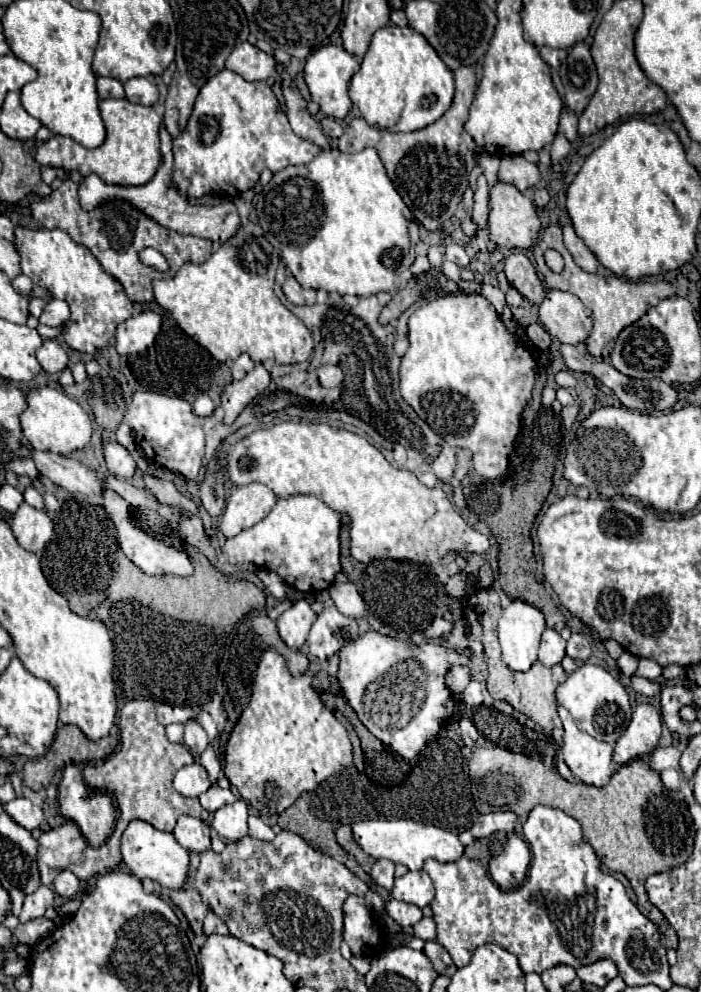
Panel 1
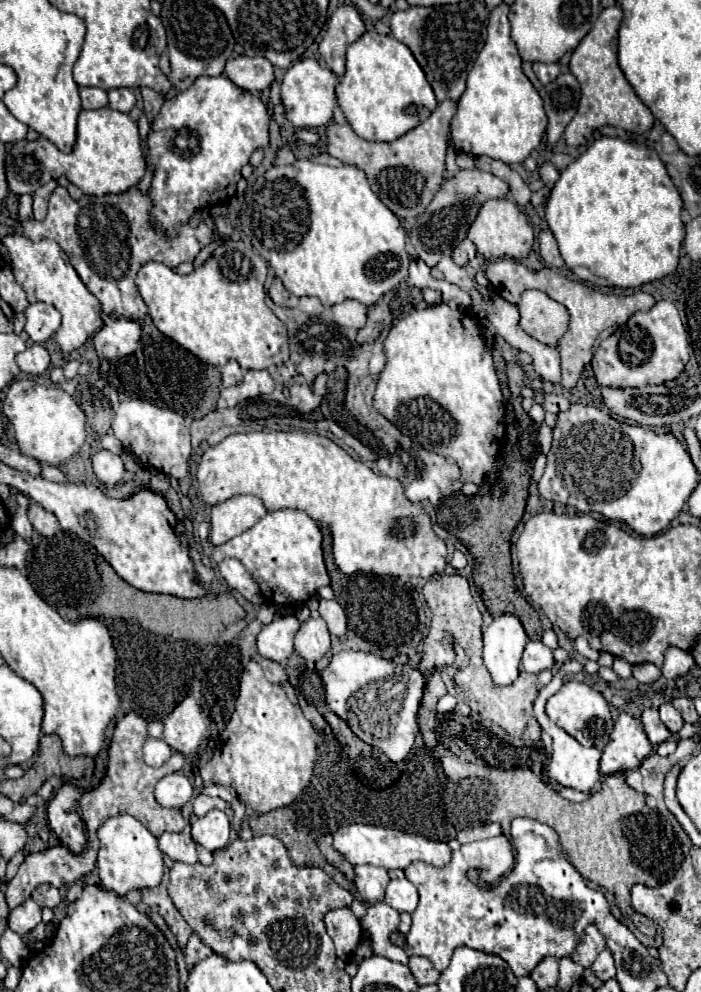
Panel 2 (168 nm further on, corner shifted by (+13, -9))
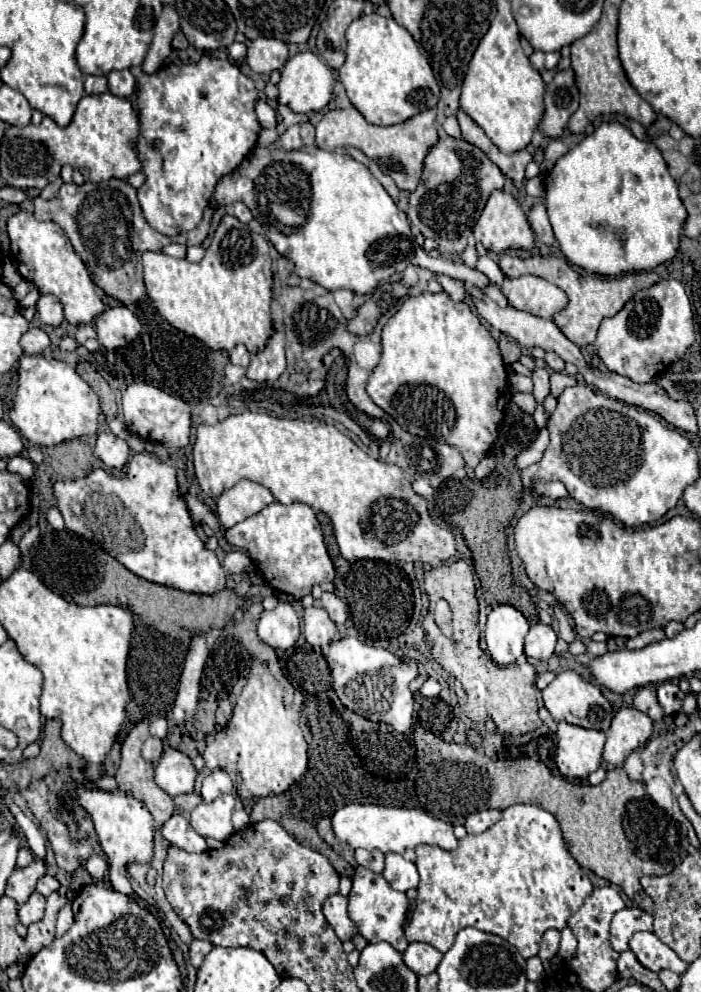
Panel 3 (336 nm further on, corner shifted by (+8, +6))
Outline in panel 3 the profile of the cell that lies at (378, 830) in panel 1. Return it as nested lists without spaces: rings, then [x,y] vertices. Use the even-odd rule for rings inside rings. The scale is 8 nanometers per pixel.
[[[345,805],[337,809],[331,817],[335,835],[349,843],[353,849],[379,849],[383,853],[403,853],[405,849],[415,849],[417,845],[439,845],[441,849],[455,849],[457,837],[453,835],[453,825],[431,817],[423,809],[405,807],[383,807],[383,805]]]

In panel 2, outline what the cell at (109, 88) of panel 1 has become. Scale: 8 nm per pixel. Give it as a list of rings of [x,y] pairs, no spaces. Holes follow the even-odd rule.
[[[80,88],[82,108],[104,108],[108,106],[108,94],[100,88]]]

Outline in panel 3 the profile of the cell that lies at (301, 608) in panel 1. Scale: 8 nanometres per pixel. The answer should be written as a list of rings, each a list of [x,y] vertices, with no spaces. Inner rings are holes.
[[[279,603],[271,611],[263,611],[257,623],[257,635],[273,649],[289,649],[299,639],[299,617],[289,603]]]

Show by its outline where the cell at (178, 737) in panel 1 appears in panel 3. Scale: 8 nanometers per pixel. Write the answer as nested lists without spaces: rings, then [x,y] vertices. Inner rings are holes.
[[[149,737],[145,743],[143,743],[143,749],[141,749],[141,755],[145,761],[151,761],[151,763],[157,763],[161,753],[163,753],[163,741],[157,739],[157,737]]]

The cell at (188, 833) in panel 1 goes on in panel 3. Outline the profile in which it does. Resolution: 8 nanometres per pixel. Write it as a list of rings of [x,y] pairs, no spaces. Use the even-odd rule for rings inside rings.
[[[175,813],[165,825],[163,825],[163,837],[171,845],[187,851],[187,853],[203,853],[207,849],[205,839],[189,825],[187,817],[181,813]]]

